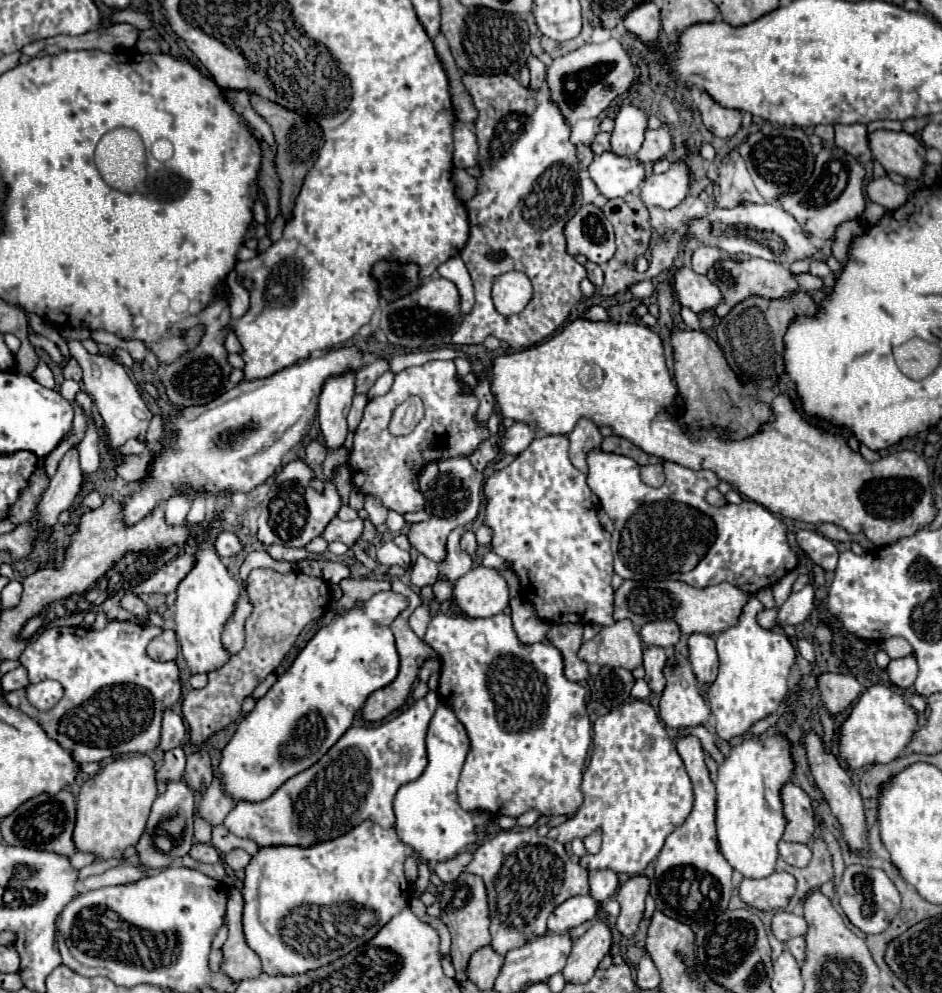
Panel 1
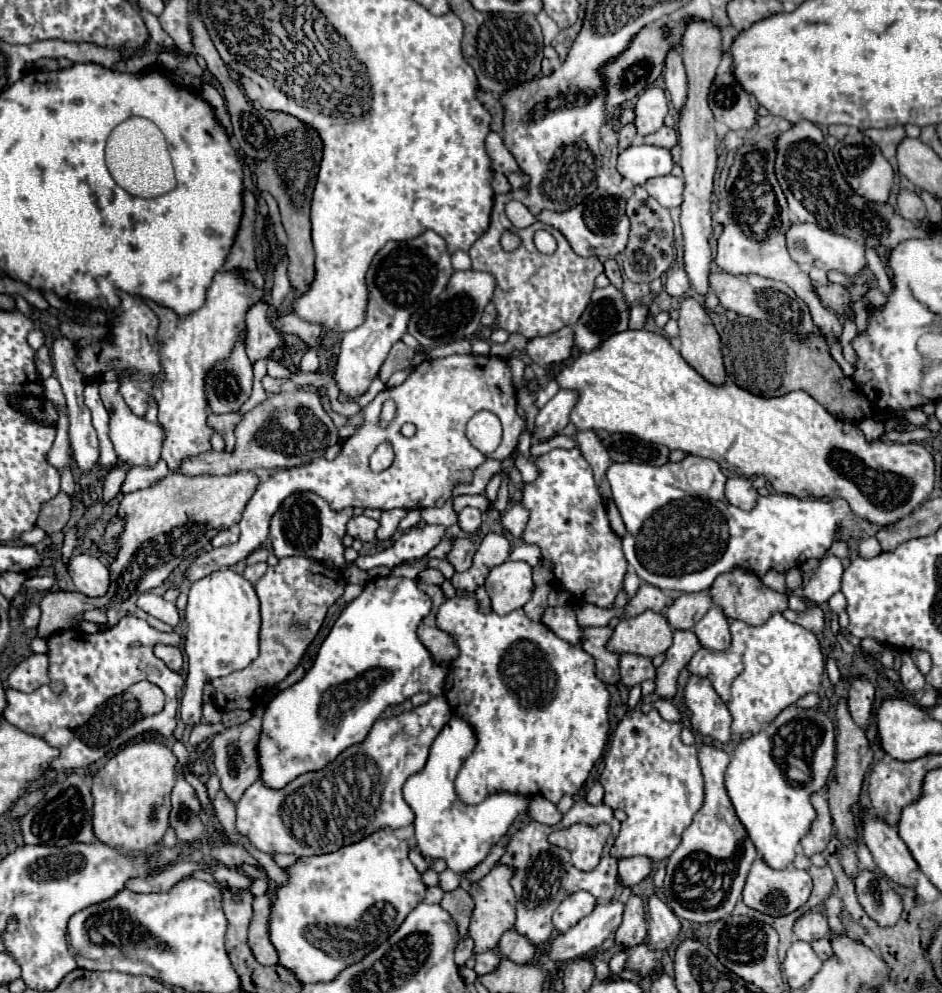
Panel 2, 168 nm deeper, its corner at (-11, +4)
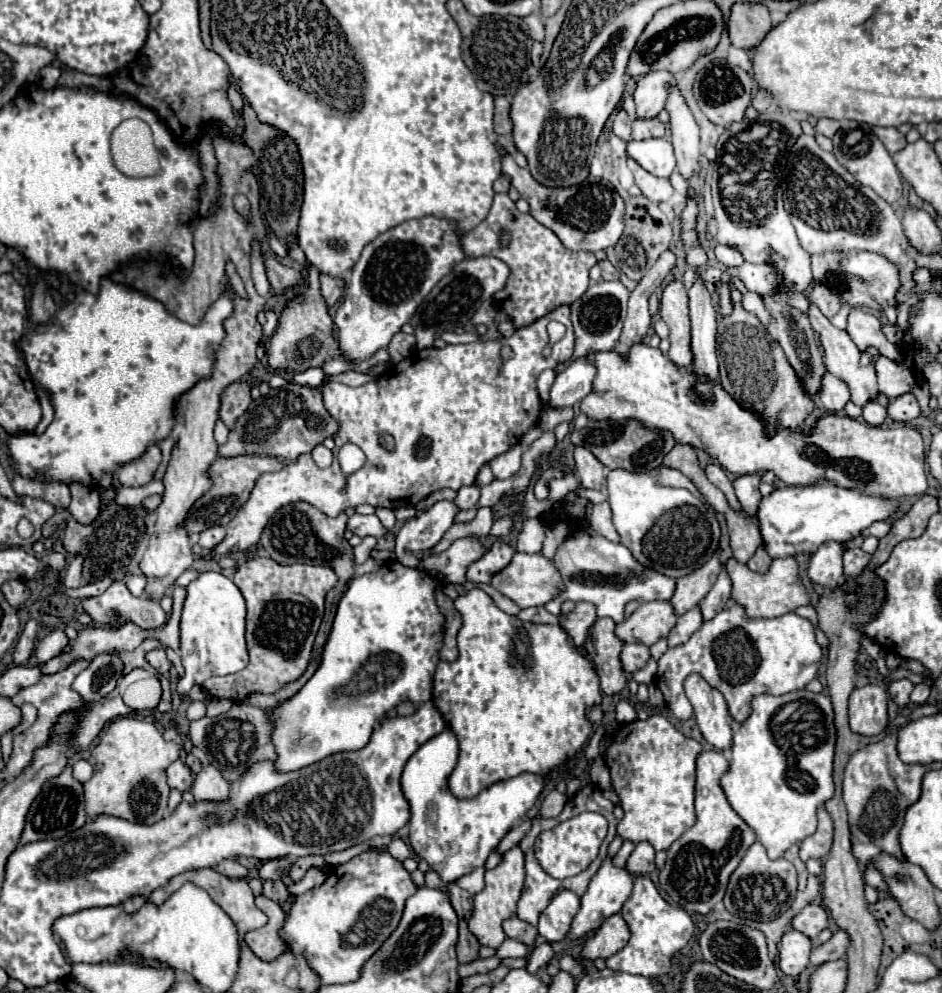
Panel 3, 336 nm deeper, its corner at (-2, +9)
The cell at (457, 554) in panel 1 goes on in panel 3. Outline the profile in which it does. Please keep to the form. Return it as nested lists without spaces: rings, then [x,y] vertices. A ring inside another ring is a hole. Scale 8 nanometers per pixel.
[[[470,485],[470,487],[462,487],[458,491],[458,497],[456,497],[456,505],[460,509],[472,509],[480,499],[480,489],[476,485]]]

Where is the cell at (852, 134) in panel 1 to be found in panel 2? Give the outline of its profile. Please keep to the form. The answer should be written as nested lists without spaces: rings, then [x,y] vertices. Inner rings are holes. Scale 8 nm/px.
[[[893,126],[893,128],[883,128],[883,130],[867,128],[867,130],[863,130],[863,134],[867,134],[867,136],[883,150],[883,156],[885,156],[887,160],[891,160],[891,158],[895,156],[897,144],[905,138],[903,126]]]

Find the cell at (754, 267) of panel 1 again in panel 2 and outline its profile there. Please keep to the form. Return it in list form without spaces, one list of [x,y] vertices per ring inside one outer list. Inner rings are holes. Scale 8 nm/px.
[[[813,282],[813,286],[815,286],[815,294],[819,294],[819,300],[823,302],[823,306],[839,312],[841,316],[854,315],[851,304],[861,299],[869,290],[868,284],[853,285],[851,292],[849,292],[849,288],[845,288],[841,284],[833,284],[833,282],[827,282],[825,286]]]

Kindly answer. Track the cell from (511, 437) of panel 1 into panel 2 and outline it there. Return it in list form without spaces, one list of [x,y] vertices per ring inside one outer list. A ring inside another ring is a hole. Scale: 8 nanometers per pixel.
[[[559,390],[537,414],[533,438],[543,440],[561,432],[569,424],[569,412],[577,402],[577,394],[571,390]]]

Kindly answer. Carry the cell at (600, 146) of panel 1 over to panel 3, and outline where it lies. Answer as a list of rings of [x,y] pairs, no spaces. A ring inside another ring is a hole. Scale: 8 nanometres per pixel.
[[[620,109],[614,117],[614,133],[622,139],[622,141],[630,141],[630,117],[624,109]]]

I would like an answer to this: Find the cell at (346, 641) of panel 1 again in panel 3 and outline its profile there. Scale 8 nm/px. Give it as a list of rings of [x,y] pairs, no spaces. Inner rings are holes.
[[[398,561],[388,563],[388,567],[382,567],[376,573],[366,573],[350,581],[348,591],[338,603],[318,671],[298,695],[272,711],[276,727],[272,741],[278,753],[274,763],[278,771],[296,771],[328,755],[362,749],[372,735],[374,723],[390,709],[404,701],[420,705],[432,699],[432,677],[440,661],[438,651],[442,649],[444,637],[444,615],[436,605],[436,587],[438,583],[430,573],[404,567]]]

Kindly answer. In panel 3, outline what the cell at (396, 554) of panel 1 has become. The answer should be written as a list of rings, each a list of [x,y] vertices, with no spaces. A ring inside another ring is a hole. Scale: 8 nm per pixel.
[[[438,501],[430,509],[406,521],[396,537],[396,551],[420,553],[432,549],[452,527],[458,511],[460,509],[454,505],[454,501]]]

